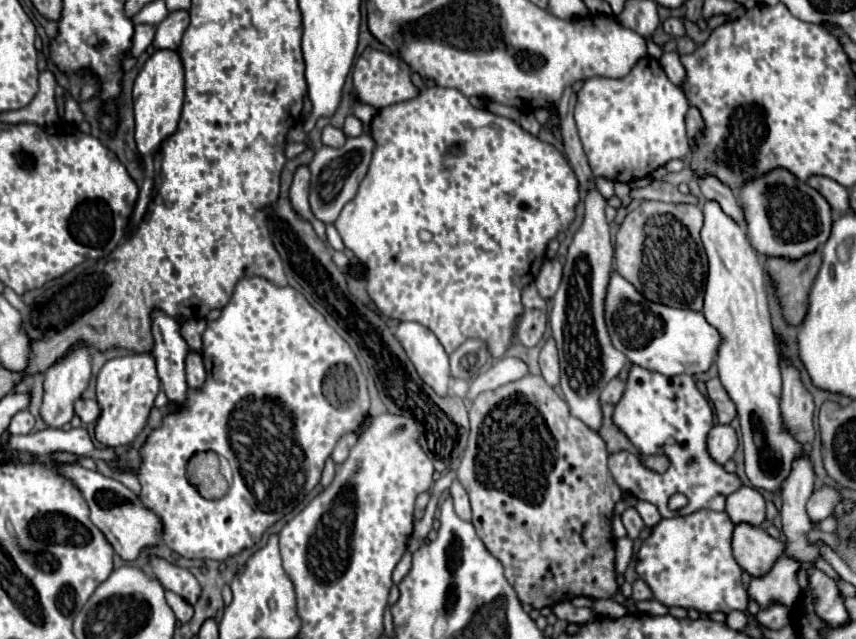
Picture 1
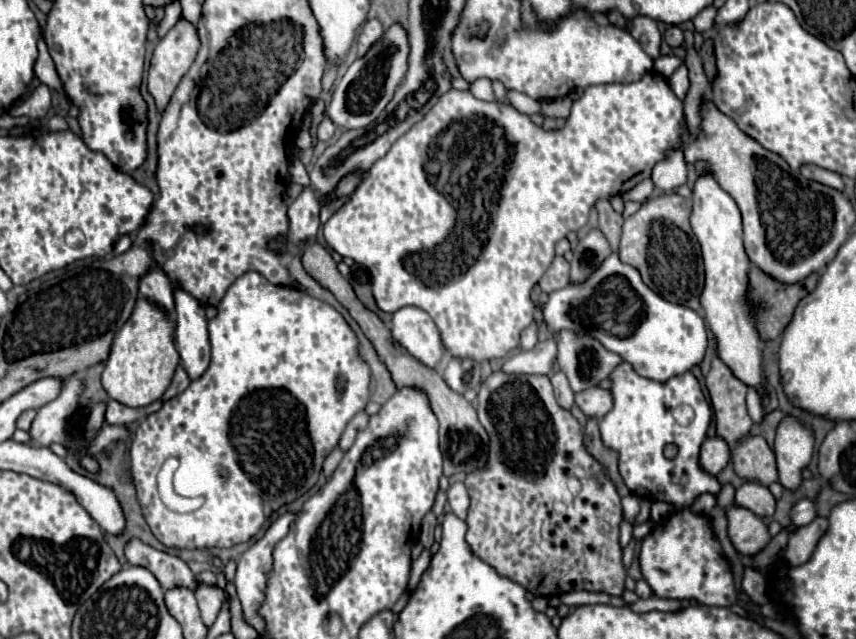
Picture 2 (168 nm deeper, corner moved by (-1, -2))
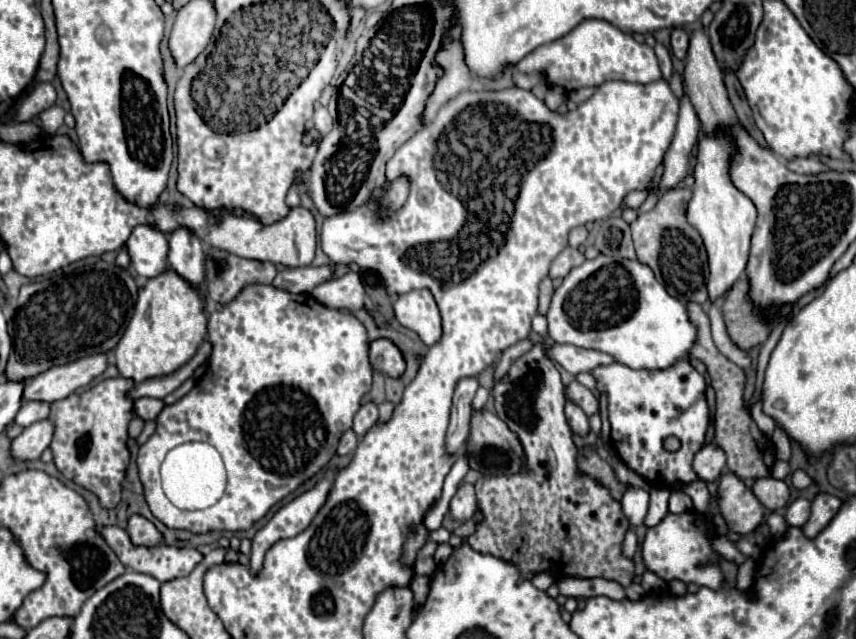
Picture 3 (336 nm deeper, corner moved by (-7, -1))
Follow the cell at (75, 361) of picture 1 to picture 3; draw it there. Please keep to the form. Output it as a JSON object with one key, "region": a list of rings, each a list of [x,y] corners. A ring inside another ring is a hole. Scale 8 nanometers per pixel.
{"region":[[[39,421],[27,429],[11,443],[11,457],[15,461],[35,461],[41,457],[41,453],[49,447],[53,437],[51,421]]]}

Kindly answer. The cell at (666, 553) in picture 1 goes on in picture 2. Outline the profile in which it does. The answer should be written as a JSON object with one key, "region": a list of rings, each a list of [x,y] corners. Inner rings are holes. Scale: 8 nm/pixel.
{"region":[[[683,508],[675,514],[671,514],[663,524],[657,524],[645,538],[639,554],[641,572],[647,584],[653,588],[653,594],[667,600],[697,600],[705,606],[731,606],[737,600],[735,592],[735,580],[729,562],[725,560],[717,536],[711,528],[711,522],[707,516],[691,512],[689,508]]]}

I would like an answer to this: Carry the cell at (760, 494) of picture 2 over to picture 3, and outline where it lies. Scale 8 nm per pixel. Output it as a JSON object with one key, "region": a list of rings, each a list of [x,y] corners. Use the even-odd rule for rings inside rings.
{"region":[[[763,477],[753,485],[755,497],[767,511],[781,511],[789,501],[789,487],[785,481],[775,477]]]}

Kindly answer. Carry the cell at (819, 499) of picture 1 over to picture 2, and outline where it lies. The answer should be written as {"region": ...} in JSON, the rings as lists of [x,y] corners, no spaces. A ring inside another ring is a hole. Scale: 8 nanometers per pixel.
{"region":[[[799,500],[793,510],[791,510],[791,520],[795,526],[807,526],[809,522],[813,522],[813,518],[817,516],[817,510],[815,510],[815,504],[813,500]]]}

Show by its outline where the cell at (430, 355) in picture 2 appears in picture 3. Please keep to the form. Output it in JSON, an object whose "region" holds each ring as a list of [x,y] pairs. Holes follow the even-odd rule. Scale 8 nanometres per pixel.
{"region":[[[429,289],[409,291],[393,301],[397,321],[419,333],[421,341],[431,347],[441,339],[441,317]]]}

